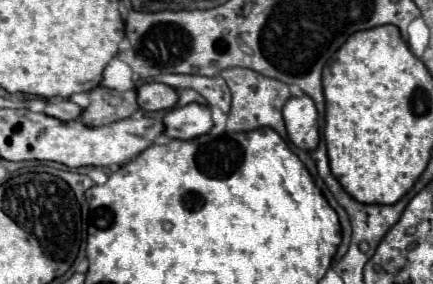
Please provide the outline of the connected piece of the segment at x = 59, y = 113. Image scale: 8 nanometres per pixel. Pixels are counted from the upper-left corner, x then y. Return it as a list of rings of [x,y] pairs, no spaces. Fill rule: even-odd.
[[[58,101],[58,103],[48,103],[44,113],[52,115],[52,117],[58,117],[62,121],[74,121],[74,119],[80,119],[82,117],[82,107],[72,103],[72,101]]]

